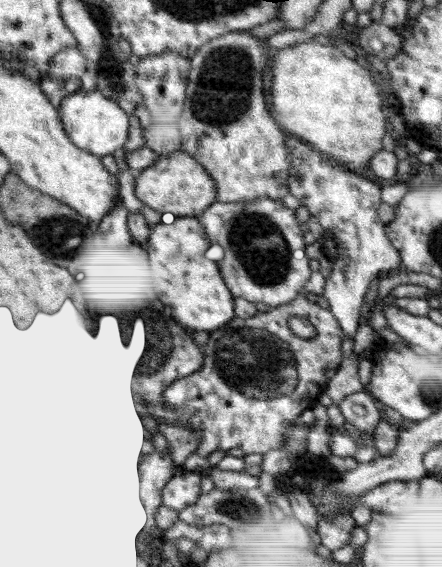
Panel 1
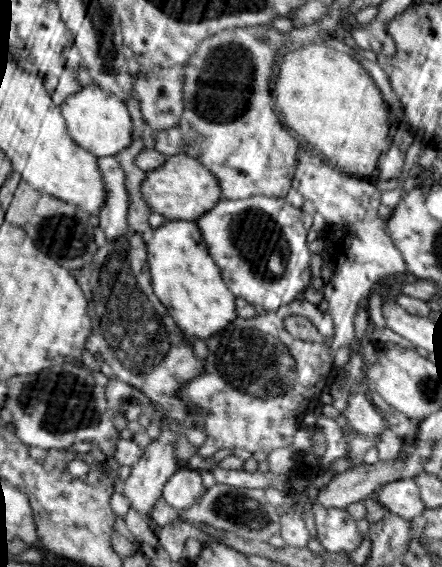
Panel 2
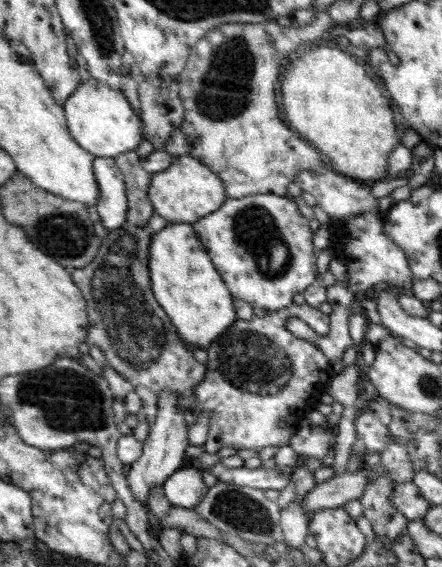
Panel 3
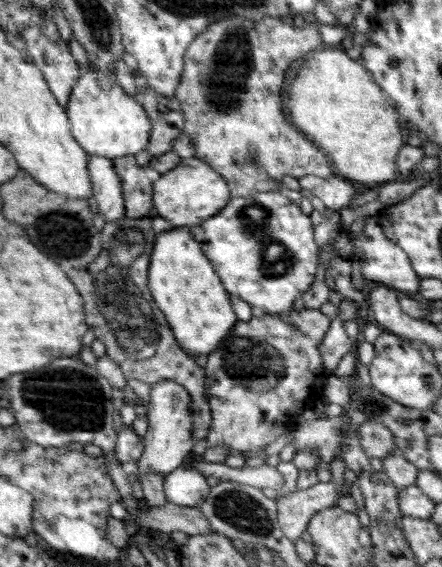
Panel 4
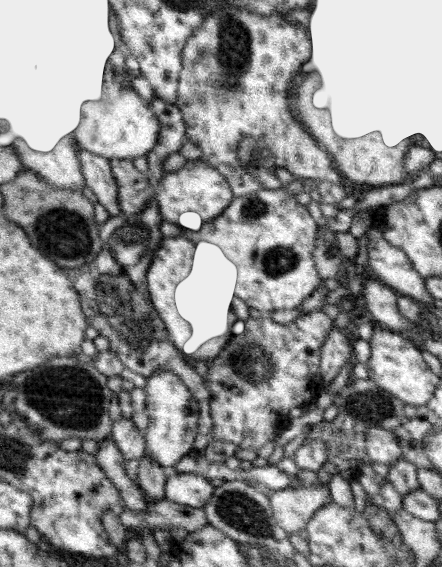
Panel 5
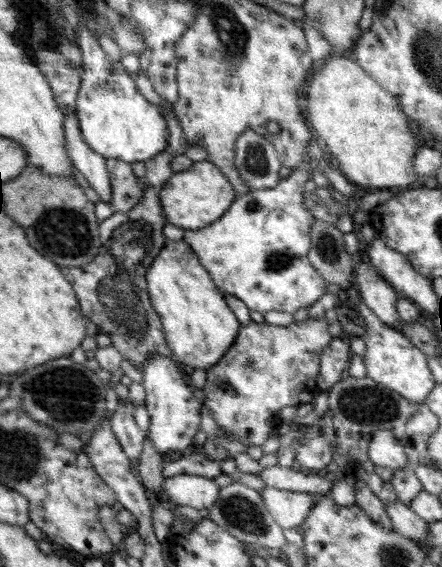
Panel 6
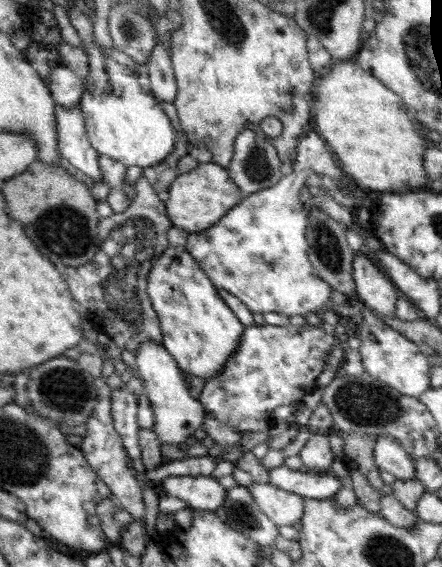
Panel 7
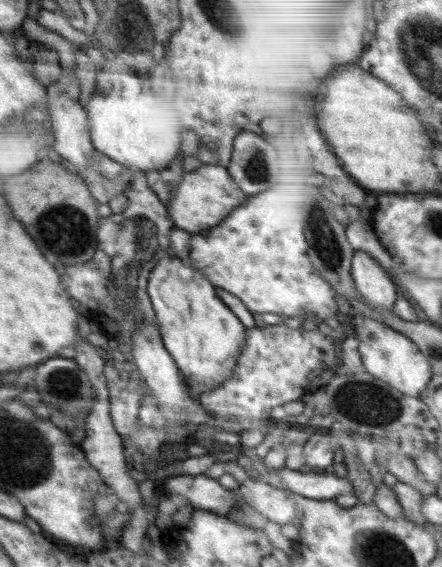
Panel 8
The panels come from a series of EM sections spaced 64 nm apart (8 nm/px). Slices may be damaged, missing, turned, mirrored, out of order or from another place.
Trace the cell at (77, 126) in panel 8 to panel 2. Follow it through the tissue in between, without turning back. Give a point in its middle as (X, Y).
(113, 218)

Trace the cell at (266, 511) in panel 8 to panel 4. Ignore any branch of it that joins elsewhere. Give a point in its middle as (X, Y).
(294, 510)

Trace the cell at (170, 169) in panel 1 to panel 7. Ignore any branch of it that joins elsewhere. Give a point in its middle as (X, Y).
(197, 200)

